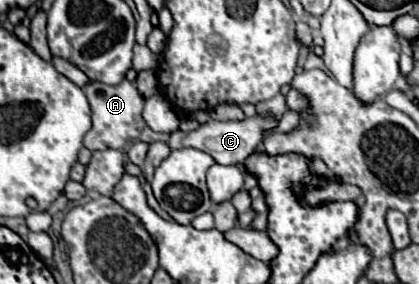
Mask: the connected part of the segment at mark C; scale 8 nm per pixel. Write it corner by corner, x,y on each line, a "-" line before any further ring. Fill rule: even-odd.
247,117
245,121
209,121
201,125
197,131
183,133
183,131
173,131
167,139
167,145
171,149
183,149
183,147
193,147
199,151
209,153
219,165
239,165
239,169
245,171
245,159
251,155
251,149
255,149
261,143
261,131
263,129
273,129
277,125
275,119
263,119
263,117

